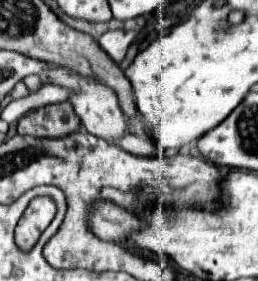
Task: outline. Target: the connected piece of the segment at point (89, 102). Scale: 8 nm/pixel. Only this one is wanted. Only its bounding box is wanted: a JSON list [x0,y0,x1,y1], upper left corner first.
[45,65,127,143]

